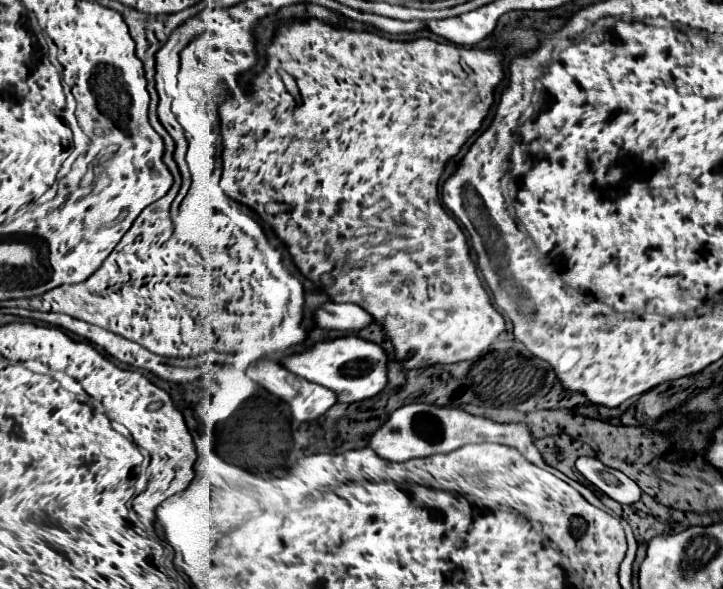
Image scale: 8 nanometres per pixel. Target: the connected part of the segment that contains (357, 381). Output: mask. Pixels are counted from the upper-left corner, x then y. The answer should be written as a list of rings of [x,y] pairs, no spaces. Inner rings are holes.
[[[354,334],[336,338],[336,340],[318,342],[312,348],[306,348],[298,354],[282,358],[280,364],[286,370],[290,370],[310,382],[316,382],[328,390],[334,390],[334,394],[338,394],[338,402],[346,402],[346,404],[376,396],[388,382],[384,350],[378,344],[368,342]]]

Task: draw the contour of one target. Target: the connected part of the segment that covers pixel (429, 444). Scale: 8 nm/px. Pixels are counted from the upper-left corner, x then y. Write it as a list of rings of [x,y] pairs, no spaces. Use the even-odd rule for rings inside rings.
[[[408,404],[408,406],[394,410],[388,416],[388,420],[372,434],[372,438],[368,440],[368,446],[384,460],[406,462],[412,458],[450,452],[450,450],[456,450],[464,444],[478,444],[478,442],[498,442],[498,444],[512,446],[512,448],[520,450],[532,464],[536,464],[548,472],[554,472],[554,468],[550,468],[542,460],[540,452],[532,444],[534,438],[530,436],[530,430],[526,426],[522,426],[522,424],[496,424],[492,420],[472,416],[460,408],[442,408],[442,406],[434,406],[434,404]]]

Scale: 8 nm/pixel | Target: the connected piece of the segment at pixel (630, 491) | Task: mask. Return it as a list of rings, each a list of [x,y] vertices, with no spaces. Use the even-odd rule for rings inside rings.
[[[578,458],[576,470],[598,490],[620,504],[634,504],[640,500],[640,488],[620,470],[604,466],[598,458]]]

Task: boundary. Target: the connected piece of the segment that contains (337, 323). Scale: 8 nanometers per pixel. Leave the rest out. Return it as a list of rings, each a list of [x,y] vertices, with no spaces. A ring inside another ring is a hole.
[[[324,302],[314,310],[314,322],[318,328],[326,330],[362,330],[372,318],[360,306]]]

